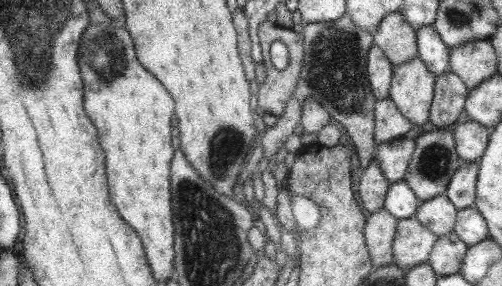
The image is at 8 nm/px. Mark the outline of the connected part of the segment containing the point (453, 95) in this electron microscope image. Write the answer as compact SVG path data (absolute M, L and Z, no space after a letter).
M447 71L437 76L434 86L434 102L430 108L430 122L437 127L457 124L463 106L466 106L467 88L459 75Z

